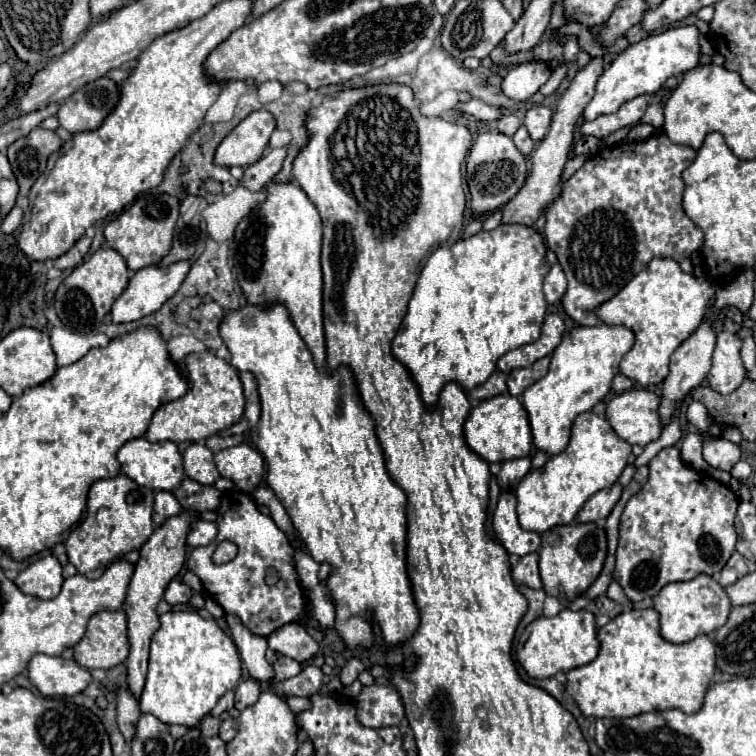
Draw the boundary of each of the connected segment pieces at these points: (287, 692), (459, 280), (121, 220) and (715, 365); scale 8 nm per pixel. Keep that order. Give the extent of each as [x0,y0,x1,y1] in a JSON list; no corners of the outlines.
[[274,666,322,698],[392,224,548,410],[104,194,178,272],[707,318,746,394]]

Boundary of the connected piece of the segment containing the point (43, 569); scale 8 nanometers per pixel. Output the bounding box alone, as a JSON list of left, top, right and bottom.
[14,554,64,600]

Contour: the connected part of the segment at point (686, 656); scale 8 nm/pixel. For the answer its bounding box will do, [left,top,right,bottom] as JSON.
[566,608,716,718]

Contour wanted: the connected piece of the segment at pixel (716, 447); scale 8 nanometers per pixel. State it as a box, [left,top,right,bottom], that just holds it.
[704,438,740,472]

